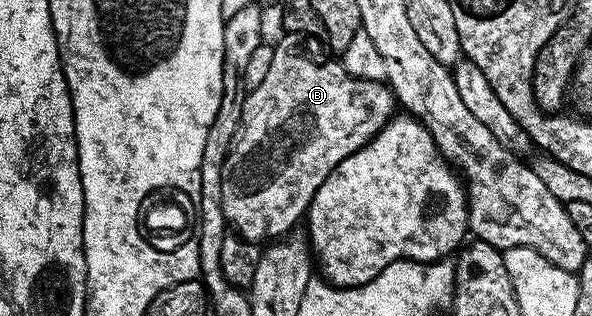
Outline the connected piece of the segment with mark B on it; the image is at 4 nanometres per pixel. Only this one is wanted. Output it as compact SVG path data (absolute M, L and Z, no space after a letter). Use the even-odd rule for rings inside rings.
M282 34L282 39L276 41L273 48L274 56L271 65L268 66L267 77L260 82L259 87L250 90L245 96L243 105L243 117L239 121L239 129L231 141L231 149L227 153L227 161L223 161L223 177L221 178L221 208L225 214L225 222L240 238L246 241L273 241L278 237L285 237L297 222L302 222L303 216L309 210L309 203L315 197L319 185L327 181L327 177L351 153L358 151L363 145L370 143L393 118L395 114L395 96L392 87L385 81L371 81L370 79L354 79L351 73L339 61L333 63L317 64L315 60L301 55L302 36Z

